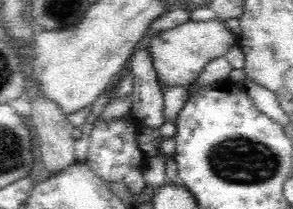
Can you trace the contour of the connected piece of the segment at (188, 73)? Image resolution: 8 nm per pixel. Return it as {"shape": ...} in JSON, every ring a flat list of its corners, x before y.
{"shape":[[215,18,214,21,186,21,178,24,162,34,153,35,148,42,147,51,151,54,157,79,161,88,172,88,172,86,190,86,194,78,200,76,200,72,206,68,208,62,214,58,225,56,231,46,239,44,224,25,224,20]]}

